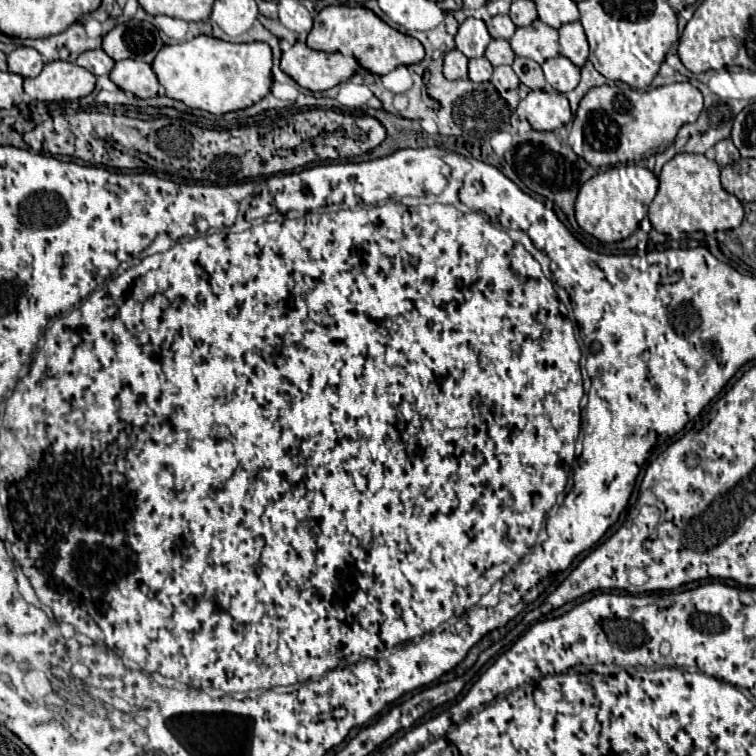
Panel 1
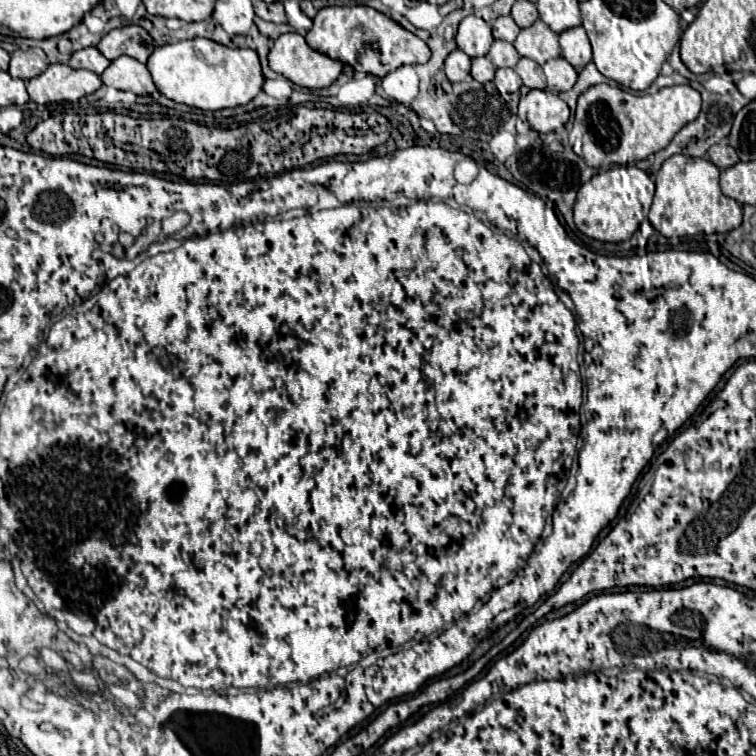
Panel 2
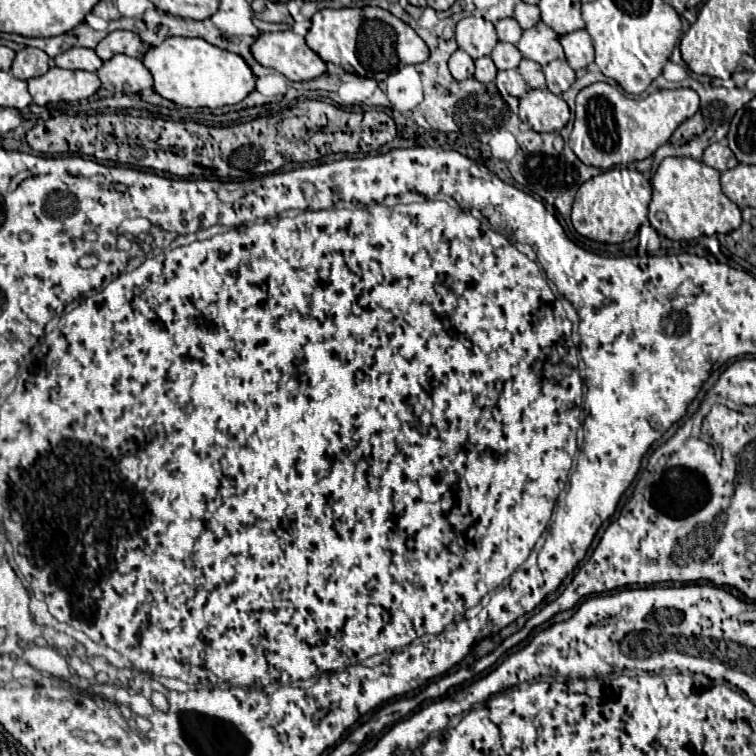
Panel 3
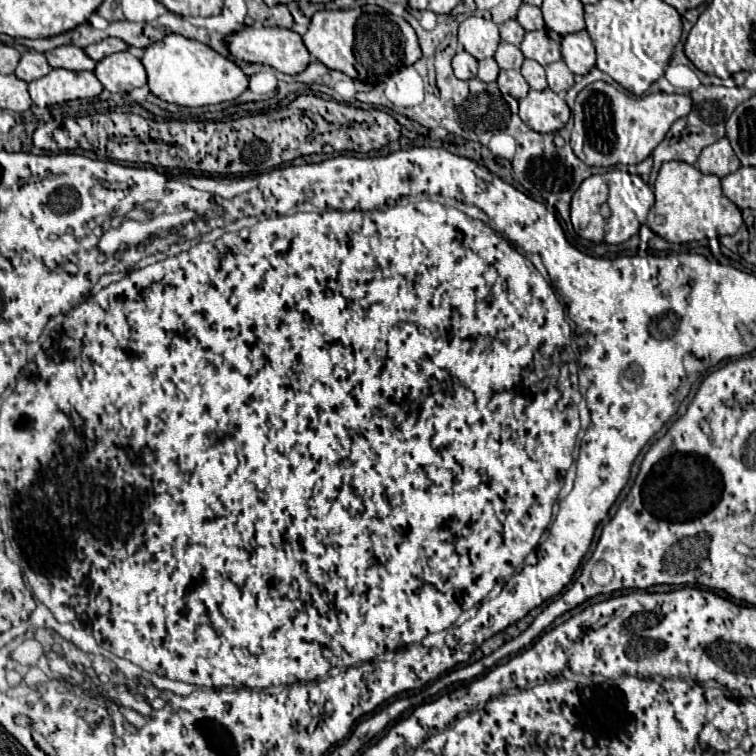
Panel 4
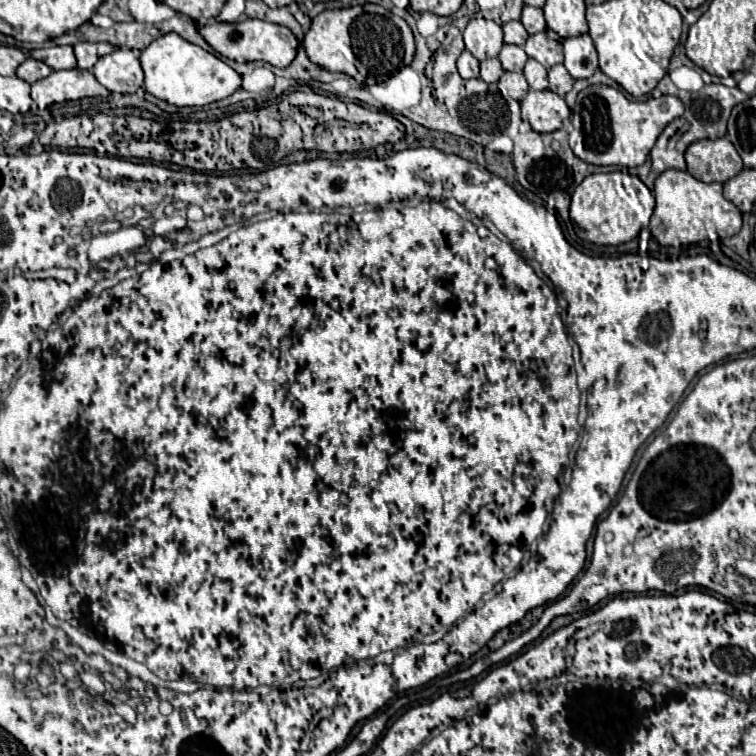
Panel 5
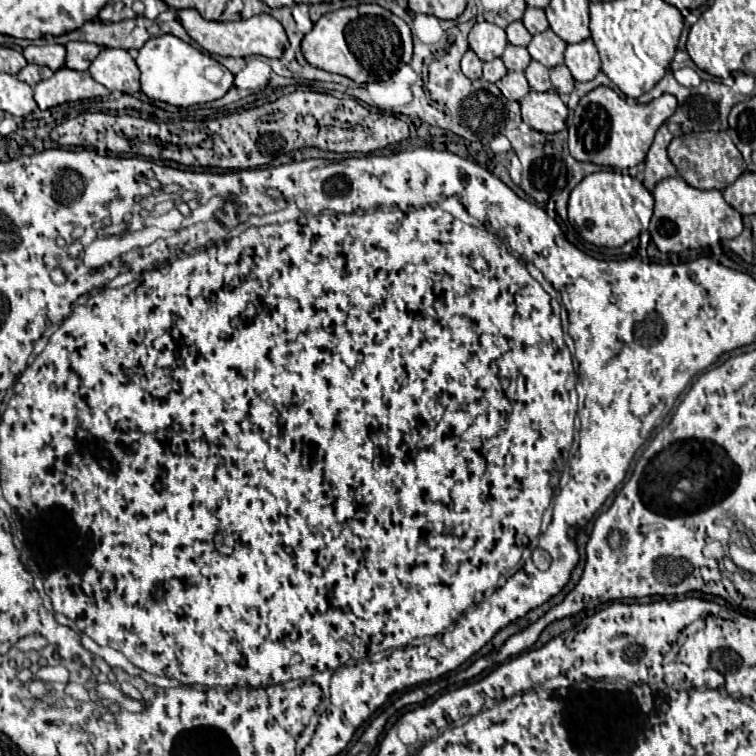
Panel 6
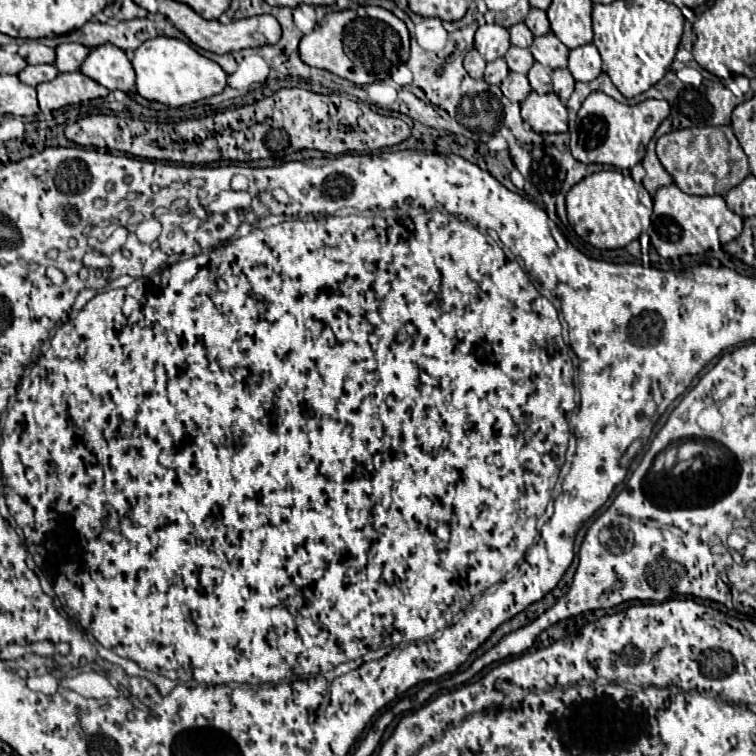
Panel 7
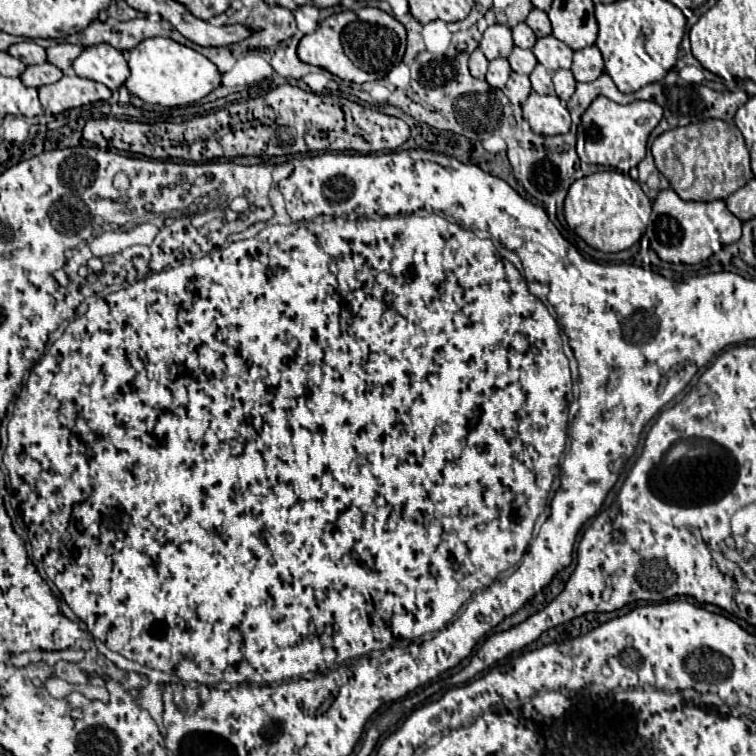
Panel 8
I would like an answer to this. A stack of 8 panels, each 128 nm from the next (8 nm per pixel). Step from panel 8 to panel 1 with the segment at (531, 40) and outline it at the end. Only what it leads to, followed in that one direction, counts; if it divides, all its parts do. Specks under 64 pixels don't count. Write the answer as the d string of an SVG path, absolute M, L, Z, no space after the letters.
M494 16L488 20L488 32L492 38L504 38L510 40L514 36L514 22L510 20L510 16Z

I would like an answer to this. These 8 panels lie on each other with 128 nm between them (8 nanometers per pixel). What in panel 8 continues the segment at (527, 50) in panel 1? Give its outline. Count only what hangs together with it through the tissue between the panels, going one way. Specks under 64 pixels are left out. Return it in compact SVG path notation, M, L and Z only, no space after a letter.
M554 36L538 38L538 42L532 48L532 52L538 58L538 62L542 66L546 66L548 70L552 70L552 72L556 72L560 68L570 68L572 66L572 54L574 52L564 42L556 40Z

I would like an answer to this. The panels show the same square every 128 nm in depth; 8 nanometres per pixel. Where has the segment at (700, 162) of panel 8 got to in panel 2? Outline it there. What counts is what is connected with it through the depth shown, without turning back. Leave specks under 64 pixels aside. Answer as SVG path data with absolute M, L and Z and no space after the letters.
M714 144L710 150L708 150L708 156L710 156L710 162L714 166L718 166L720 170L726 170L730 166L734 166L738 162L738 154L736 150L730 146L730 144Z

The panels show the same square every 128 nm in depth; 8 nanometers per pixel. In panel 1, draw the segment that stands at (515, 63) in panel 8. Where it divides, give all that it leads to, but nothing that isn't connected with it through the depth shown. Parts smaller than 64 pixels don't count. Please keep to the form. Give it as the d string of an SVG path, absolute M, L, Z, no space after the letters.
M492 40L486 48L486 54L484 54L492 66L502 66L502 64L512 64L516 54L510 46L508 40Z

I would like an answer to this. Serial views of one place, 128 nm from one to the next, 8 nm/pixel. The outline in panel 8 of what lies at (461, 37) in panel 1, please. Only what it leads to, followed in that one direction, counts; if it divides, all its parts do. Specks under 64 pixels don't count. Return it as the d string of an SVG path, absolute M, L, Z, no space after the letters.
M502 24L488 26L488 30L484 32L482 42L480 42L478 48L484 52L484 56L486 56L488 60L506 58L506 56L510 54L510 50L514 48L510 28L508 28L508 26L502 26Z

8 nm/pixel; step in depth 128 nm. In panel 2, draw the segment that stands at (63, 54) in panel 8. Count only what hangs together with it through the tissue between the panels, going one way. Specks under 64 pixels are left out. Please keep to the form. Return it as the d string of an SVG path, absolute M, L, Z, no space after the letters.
M130 24L130 26L122 26L122 28L116 28L116 30L110 30L108 34L104 34L96 48L108 60L114 60L114 58L126 54L144 64L154 50L154 40L144 28Z

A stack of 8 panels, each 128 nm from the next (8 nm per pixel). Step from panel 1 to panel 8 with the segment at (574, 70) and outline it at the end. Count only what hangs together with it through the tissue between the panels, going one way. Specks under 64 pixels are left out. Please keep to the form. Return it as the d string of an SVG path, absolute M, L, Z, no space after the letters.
M558 70L554 72L554 86L556 86L556 94L562 102L570 100L570 96L574 94L574 88L576 88L576 80L572 76L570 70Z

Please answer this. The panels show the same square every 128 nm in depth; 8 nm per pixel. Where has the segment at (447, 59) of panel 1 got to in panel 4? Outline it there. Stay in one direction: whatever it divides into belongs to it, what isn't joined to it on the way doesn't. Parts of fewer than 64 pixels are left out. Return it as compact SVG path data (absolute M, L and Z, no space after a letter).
M458 50L458 54L454 56L452 60L452 68L454 68L454 74L460 78L460 80L470 80L476 76L476 58L470 56L466 50Z

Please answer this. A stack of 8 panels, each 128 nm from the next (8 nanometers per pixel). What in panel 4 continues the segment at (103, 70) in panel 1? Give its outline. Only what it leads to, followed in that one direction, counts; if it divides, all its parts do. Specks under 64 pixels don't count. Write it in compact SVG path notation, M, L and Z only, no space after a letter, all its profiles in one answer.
M58 46L54 50L44 52L48 64L52 68L66 68L66 70L94 70L96 62L90 60L82 48L76 46Z

